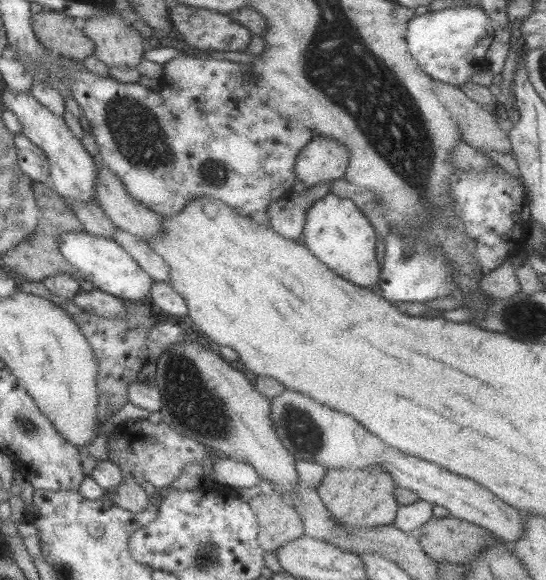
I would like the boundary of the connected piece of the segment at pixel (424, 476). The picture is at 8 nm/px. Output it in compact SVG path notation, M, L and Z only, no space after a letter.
M284 389L282 392L271 398L269 406L270 421L274 423L274 432L277 434L278 440L282 446L295 458L295 460L307 460L321 464L327 470L336 468L358 469L368 468L371 466L379 468L380 471L385 470L389 474L398 487L398 489L411 490L420 501L424 500L432 505L443 506L450 513L450 517L459 518L470 524L480 526L483 529L489 530L494 536L511 545L523 533L525 522L519 510L512 508L509 504L502 502L500 498L494 496L489 490L483 486L478 486L477 482L460 478L440 466L436 466L433 462L428 462L411 454L400 452L398 449L392 448L384 444L375 434L372 434L368 429L362 427L358 422L355 422L350 415L332 410L307 394L300 393L297 390Z

